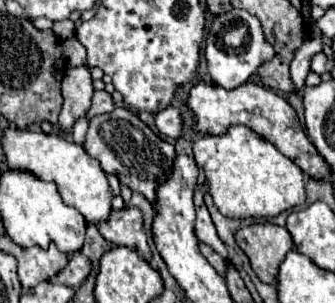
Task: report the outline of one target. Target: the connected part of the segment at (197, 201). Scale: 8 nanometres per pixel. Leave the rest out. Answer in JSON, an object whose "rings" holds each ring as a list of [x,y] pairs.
{"rings":[[[200,191],[194,193],[194,205],[196,205],[196,227],[194,227],[196,237],[198,237],[202,243],[210,245],[214,251],[218,251],[224,259],[228,259],[228,249],[226,249],[226,245],[220,241],[220,237],[216,235],[214,223],[212,223],[212,219],[210,219],[210,213],[208,213],[204,201],[202,201],[202,193],[200,193]]]}

